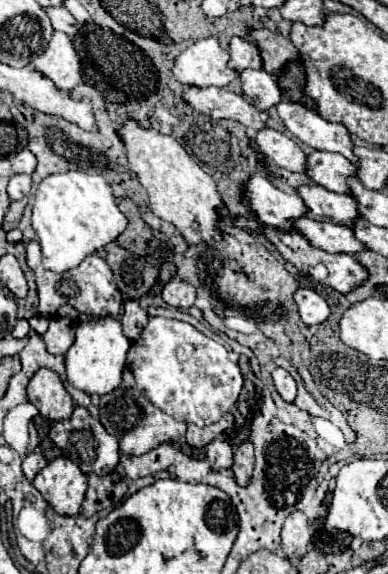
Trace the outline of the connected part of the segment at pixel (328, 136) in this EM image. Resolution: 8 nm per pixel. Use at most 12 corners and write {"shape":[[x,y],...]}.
{"shape":[[296,102],[276,108],[286,128],[314,150],[354,164],[350,132]]}

